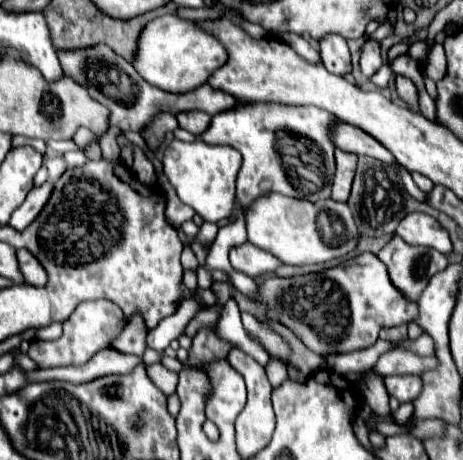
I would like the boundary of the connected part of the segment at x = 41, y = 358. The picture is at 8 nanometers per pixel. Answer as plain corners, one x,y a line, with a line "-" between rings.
85,301
81,303
71,319
63,327
63,335
57,341
31,341
29,357
39,369
59,367
59,365
83,365
97,351
105,349
123,331
123,313
117,305
109,301

